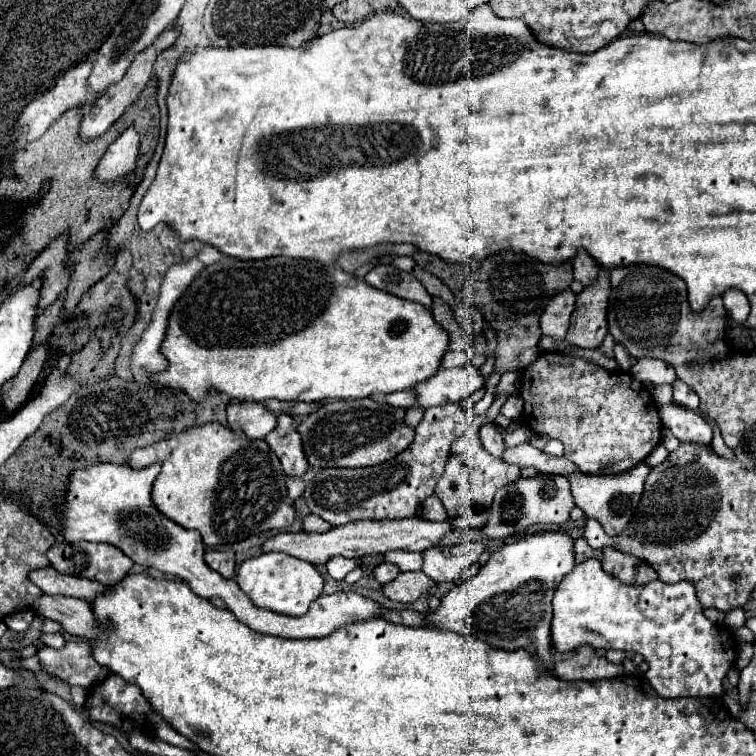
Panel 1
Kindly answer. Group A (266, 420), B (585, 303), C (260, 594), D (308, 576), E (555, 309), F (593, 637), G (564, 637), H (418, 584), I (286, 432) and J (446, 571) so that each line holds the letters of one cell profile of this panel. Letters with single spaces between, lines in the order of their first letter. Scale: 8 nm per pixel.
A
B
C D
E
F G
H
I
J

